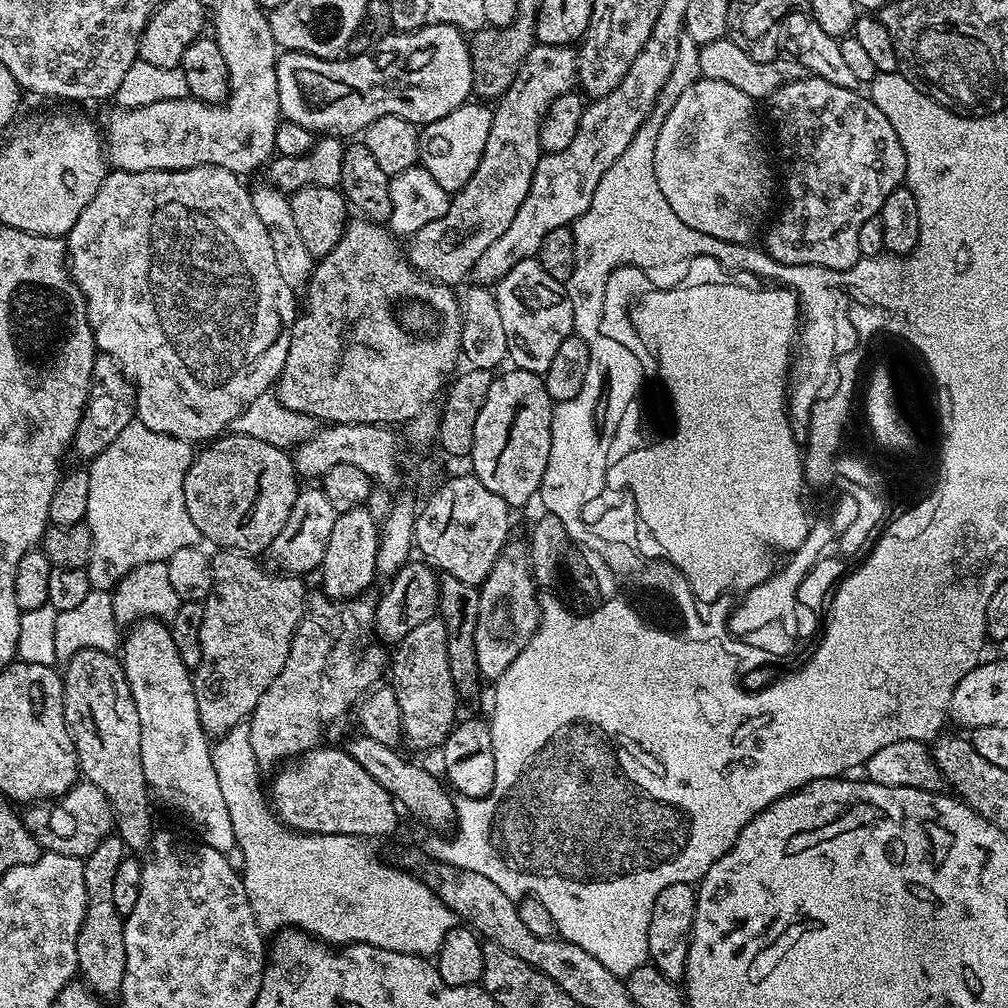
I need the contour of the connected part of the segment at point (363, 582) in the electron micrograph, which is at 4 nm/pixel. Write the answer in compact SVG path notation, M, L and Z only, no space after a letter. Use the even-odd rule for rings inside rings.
M361 506L350 510L349 512L341 512L334 522L334 530L330 534L330 542L326 546L326 554L324 562L318 569L318 576L324 579L323 595L331 598L336 602L343 602L359 597L372 584L372 579L377 579L376 559L378 558L378 546L380 545L380 533L382 531L378 520L368 513L367 507Z

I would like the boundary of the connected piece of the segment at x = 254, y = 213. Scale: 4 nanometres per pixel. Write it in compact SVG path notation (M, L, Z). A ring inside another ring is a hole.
M194 166L190 170L178 170L171 172L170 170L142 170L141 172L121 172L119 170L109 171L104 177L102 186L98 190L98 194L94 194L94 198L80 212L80 216L74 222L74 226L68 232L66 237L66 260L70 265L72 278L76 285L82 290L85 300L88 302L88 321L92 327L92 334L96 339L96 347L101 353L109 352L111 359L122 369L125 376L132 381L136 389L136 414L139 423L146 425L150 430L161 432L167 436L173 436L179 440L187 440L189 442L197 442L196 440L204 440L203 442L211 442L221 434L227 433L229 429L235 425L236 420L246 410L246 406L250 406L250 402L254 402L254 398L265 395L269 391L268 388L277 383L280 379L280 371L284 369L286 362L286 354L290 350L290 338L292 337L292 327L298 315L298 300L296 304L296 296L293 285L286 282L286 278L282 278L282 270L278 270L278 262L274 259L274 245L270 242L270 234L266 234L266 226L262 226L262 218L258 218L258 210L254 210L254 202L249 185L244 185L239 175L225 168L218 166Z

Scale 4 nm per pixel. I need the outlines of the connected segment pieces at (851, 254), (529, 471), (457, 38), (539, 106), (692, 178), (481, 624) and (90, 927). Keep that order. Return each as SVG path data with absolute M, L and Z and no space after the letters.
M808 74L803 78L793 78L785 82L770 98L772 112L776 115L776 128L784 135L784 156L788 159L788 177L784 180L784 192L788 195L788 201L784 204L784 213L773 224L771 221L767 225L763 233L765 236L762 247L778 262L790 266L828 267L832 271L846 271L848 268L853 268L862 258L858 250L858 230L862 227L862 222L866 222L866 218L871 216L879 216L882 202L886 202L888 195L905 183L906 154L902 150L898 134L894 134L894 126L890 126L890 118L886 118L886 114L882 114L882 110L878 110L876 103L867 95L859 96L858 93L856 88L834 86L834 82L826 82L822 78Z
M513 367L511 371L501 371L501 376L497 375L493 379L490 394L486 394L486 402L482 402L482 410L478 413L478 422L474 426L470 463L471 471L480 479L482 486L486 486L486 490L494 490L498 498L508 503L509 509L516 510L531 496L533 499L539 493L540 483L546 474L546 462L550 462L550 426L554 401L546 390L541 373L518 367Z
M429 22L423 28L416 29L415 32L396 32L395 34L386 35L381 40L377 40L371 50L357 56L348 54L343 58L327 60L305 52L284 52L276 61L276 81L278 82L280 115L284 120L298 122L298 126L306 126L306 130L310 130L314 134L335 134L340 138L348 138L351 132L356 132L356 134L363 133L364 129L370 126L370 122L374 122L383 116L406 118L417 126L438 122L438 118L446 118L446 114L450 114L450 110L469 103L470 97L473 95L472 59L470 58L470 50L468 49L468 40L465 33L460 32L449 24L438 24L435 22Z
M535 43L526 54L526 58L520 63L518 74L514 78L514 82L510 82L510 86L506 90L506 94L495 101L492 108L492 121L490 122L490 138L486 138L486 150L482 154L482 158L478 162L478 170L474 170L474 174L470 178L470 182L466 182L466 186L460 189L451 197L446 214L442 214L442 218L438 218L438 222L430 222L430 226L422 226L422 230L418 230L406 244L406 255L408 263L421 274L426 274L428 279L435 280L441 284L456 286L459 280L469 279L472 276L472 268L478 262L478 258L482 258L482 254L486 254L486 250L490 246L494 246L494 242L498 242L498 238L502 238L502 234L506 234L506 229L510 226L510 222L514 222L514 214L518 214L518 206L522 206L522 202L526 202L526 194L530 194L530 184L534 178L534 172L542 155L540 150L540 127L544 121L544 112L554 102L554 98L558 98L562 94L573 91L578 84L578 52L575 47L563 44L562 46L554 46L553 44Z
M701 78L694 81L686 90L682 90L682 94L672 103L662 122L662 130L658 134L654 146L654 174L658 178L658 187L661 188L666 202L670 202L670 210L674 210L674 214L678 214L678 218L682 218L682 222L686 222L686 226L690 226L702 234L710 234L710 238L722 238L726 242L735 244L748 244L751 236L756 231L759 233L765 227L764 215L767 214L768 203L772 200L772 168L768 165L768 156L764 153L763 146L760 145L759 134L756 133L756 108L757 105L753 100L745 92L738 90L738 86Z
M523 547L511 548L501 552L490 574L483 584L479 585L480 605L478 626L474 630L474 650L478 654L481 677L488 679L489 676L489 681L492 682L500 679L500 675L514 662L514 658L518 658L518 654L522 654L532 635L540 628L540 596L536 580L532 577L532 565L529 563L527 551Z
M119 835L108 836L84 860L86 878L86 914L76 943L76 967L83 983L97 996L119 997L122 978L126 974L126 938L124 937L124 917L114 907L114 877L118 866L122 866L126 849Z

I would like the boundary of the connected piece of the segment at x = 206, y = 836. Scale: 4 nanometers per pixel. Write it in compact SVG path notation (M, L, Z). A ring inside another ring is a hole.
M151 617L137 621L122 644L126 682L140 717L142 769L151 795L188 818L201 842L228 854L236 840L211 760L211 743L198 718L193 675L178 655L171 629Z

